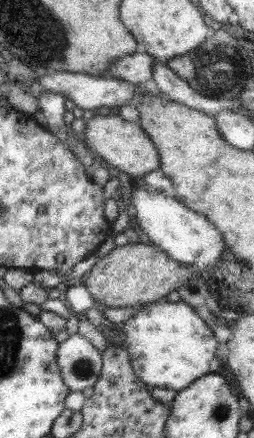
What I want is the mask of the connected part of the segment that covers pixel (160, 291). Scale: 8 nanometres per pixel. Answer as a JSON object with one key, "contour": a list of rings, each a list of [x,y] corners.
{"contour":[[[127,243],[111,249],[98,259],[82,278],[81,289],[88,299],[111,308],[147,305],[161,300],[171,290],[183,286],[189,278],[189,266],[173,260],[155,245]]]}

